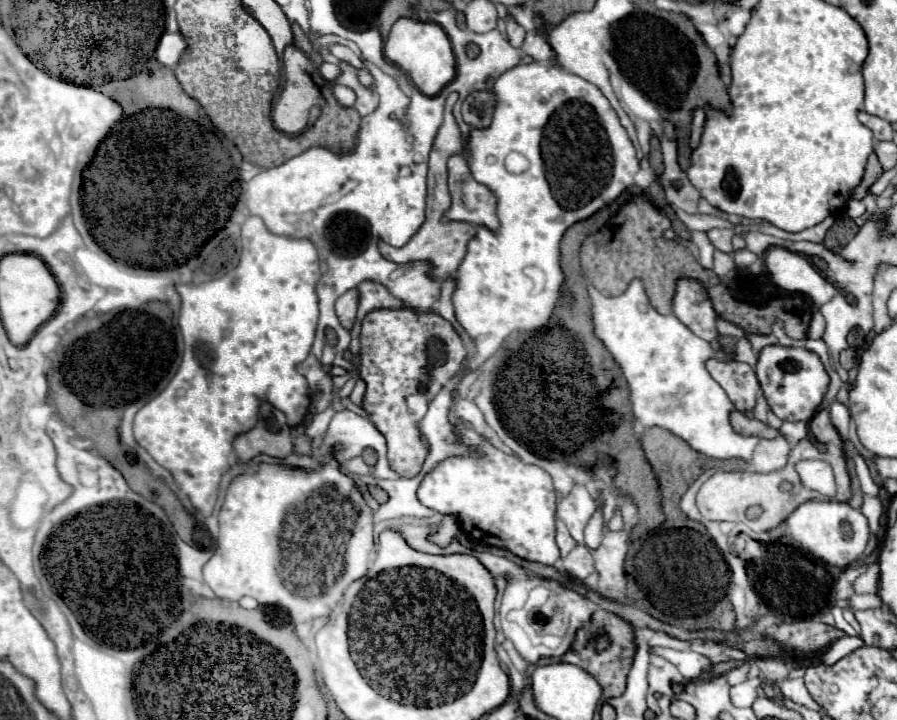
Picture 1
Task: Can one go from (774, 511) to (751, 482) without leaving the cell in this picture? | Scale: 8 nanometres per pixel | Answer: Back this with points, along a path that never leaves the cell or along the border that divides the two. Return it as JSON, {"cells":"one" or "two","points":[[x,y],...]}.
{"cells":"one","points":[[766,496]]}

